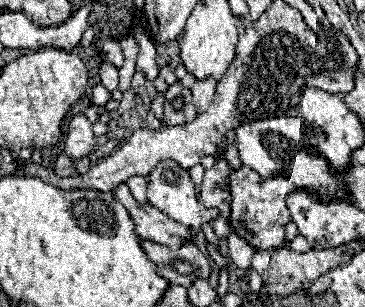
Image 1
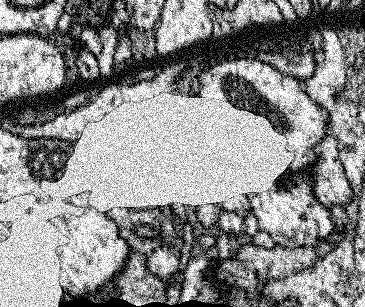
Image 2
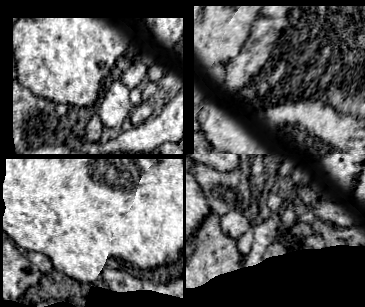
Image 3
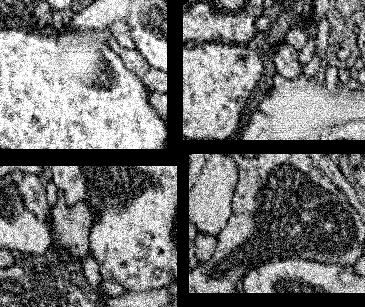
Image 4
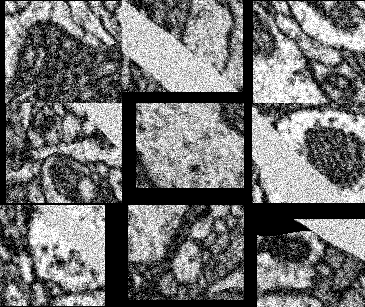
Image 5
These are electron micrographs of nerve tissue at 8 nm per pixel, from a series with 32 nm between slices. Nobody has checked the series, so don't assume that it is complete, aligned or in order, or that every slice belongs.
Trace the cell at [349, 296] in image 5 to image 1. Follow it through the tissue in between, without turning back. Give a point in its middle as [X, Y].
[109, 74]

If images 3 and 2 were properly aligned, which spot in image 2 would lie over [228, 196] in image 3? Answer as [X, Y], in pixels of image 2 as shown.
[154, 237]

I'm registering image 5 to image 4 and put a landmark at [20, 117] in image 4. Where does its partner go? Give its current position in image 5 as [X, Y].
[178, 163]

